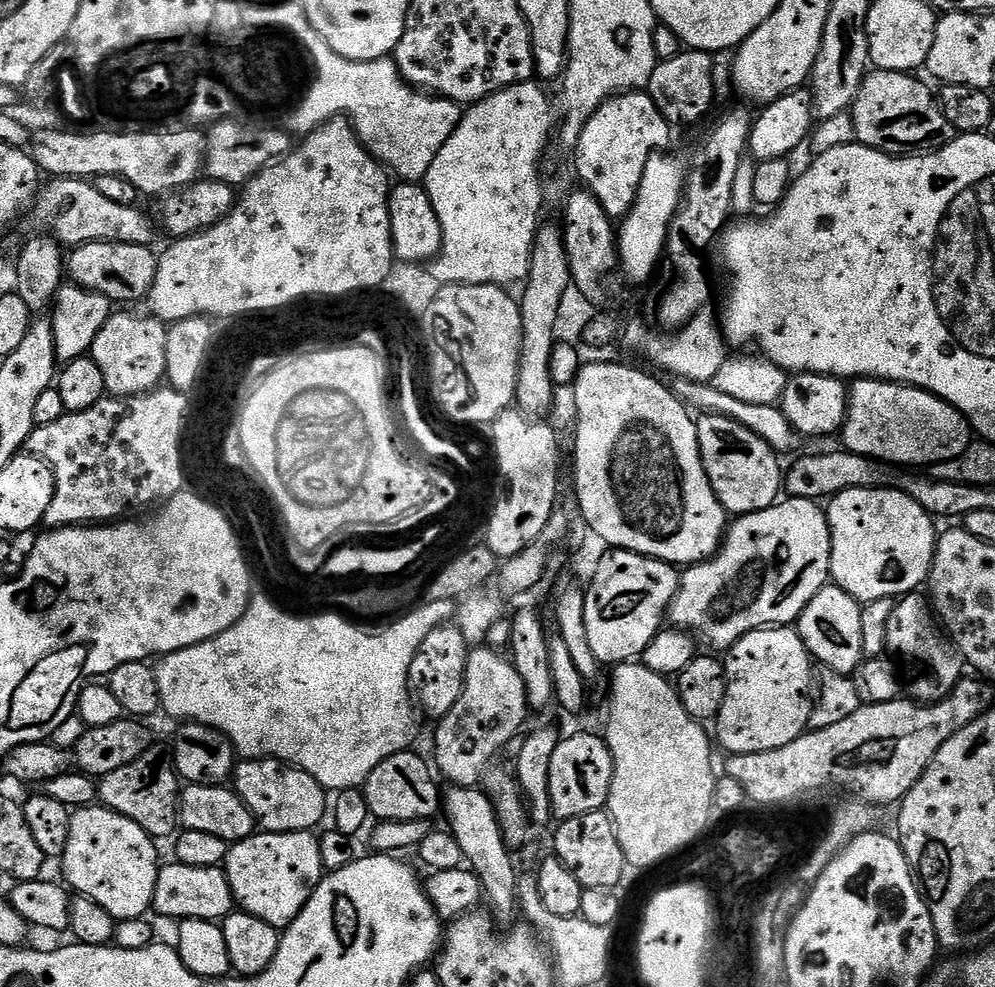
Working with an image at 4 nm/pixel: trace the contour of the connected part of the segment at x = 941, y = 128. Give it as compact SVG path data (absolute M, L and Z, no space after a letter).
M869 71L864 78L856 101L853 102L850 115L854 122L856 140L868 148L886 153L887 156L926 156L947 146L957 137L956 131L946 122L934 92L931 92L915 75L906 72Z

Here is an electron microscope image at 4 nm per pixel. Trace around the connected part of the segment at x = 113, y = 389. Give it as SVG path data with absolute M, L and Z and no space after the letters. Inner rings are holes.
M128 310L120 311L109 316L106 326L98 330L98 338L94 338L90 355L94 362L98 362L98 370L102 370L104 391L109 397L144 396L165 383L169 325L151 314L131 316Z

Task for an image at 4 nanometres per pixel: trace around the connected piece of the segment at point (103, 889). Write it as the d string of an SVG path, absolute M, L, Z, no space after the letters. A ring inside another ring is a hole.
M103 806L77 807L70 818L70 838L66 838L62 857L63 879L73 893L98 902L117 922L147 917L162 867L156 844L138 822L122 814Z

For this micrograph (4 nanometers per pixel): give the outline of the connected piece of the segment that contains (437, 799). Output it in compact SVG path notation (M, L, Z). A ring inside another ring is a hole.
M409 750L386 758L369 774L367 782L363 784L362 791L368 803L368 811L377 821L431 821L432 815L441 811L442 788L436 785L437 777L430 764L428 769L427 762L422 757L415 756L414 753L415 751Z

